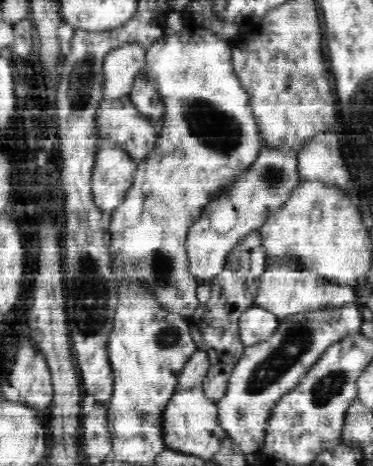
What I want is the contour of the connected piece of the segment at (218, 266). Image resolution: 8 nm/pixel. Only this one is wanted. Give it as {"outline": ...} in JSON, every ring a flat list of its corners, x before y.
{"outline":[[267,147,259,153,248,173,223,192,222,197,211,201,203,209,202,217,189,229,186,249,191,272,209,285,227,266,227,257,248,234,257,232,271,213,283,206,301,180,296,148]]}

